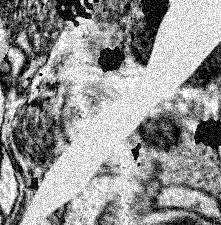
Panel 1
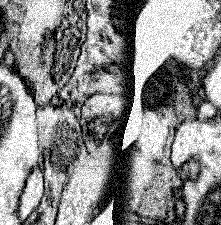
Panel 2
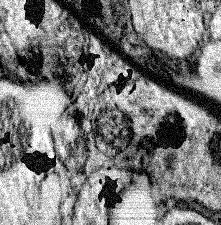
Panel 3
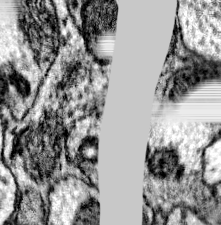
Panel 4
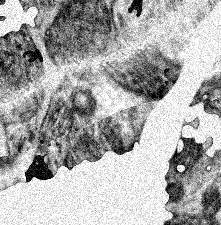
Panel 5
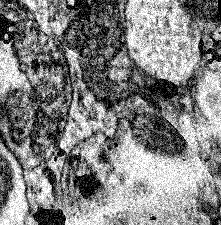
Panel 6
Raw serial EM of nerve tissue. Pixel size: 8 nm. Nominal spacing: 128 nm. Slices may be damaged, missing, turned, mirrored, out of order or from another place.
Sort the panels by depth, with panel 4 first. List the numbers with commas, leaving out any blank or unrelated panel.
4, 1, 2, 3, 6, 5

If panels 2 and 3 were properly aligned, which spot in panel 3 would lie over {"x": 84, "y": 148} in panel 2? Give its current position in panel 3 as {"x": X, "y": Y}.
{"x": 99, "y": 144}

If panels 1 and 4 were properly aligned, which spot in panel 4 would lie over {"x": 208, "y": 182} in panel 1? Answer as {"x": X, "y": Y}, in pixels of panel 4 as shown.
{"x": 194, "y": 205}

